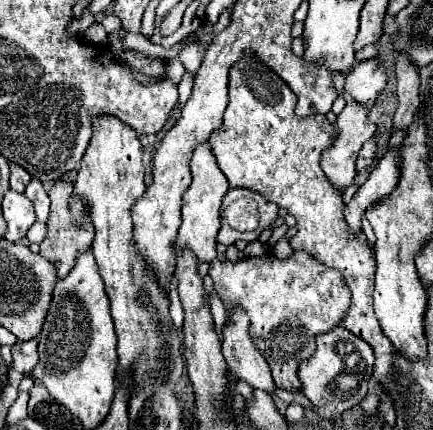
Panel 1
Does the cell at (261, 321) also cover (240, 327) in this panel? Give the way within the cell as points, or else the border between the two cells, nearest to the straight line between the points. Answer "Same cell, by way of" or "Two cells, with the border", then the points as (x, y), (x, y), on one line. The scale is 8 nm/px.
Two cells, with the border (229, 312), (236, 308), (242, 308), (242, 310), (246, 311), (251, 322), (250, 336), (266, 361)

